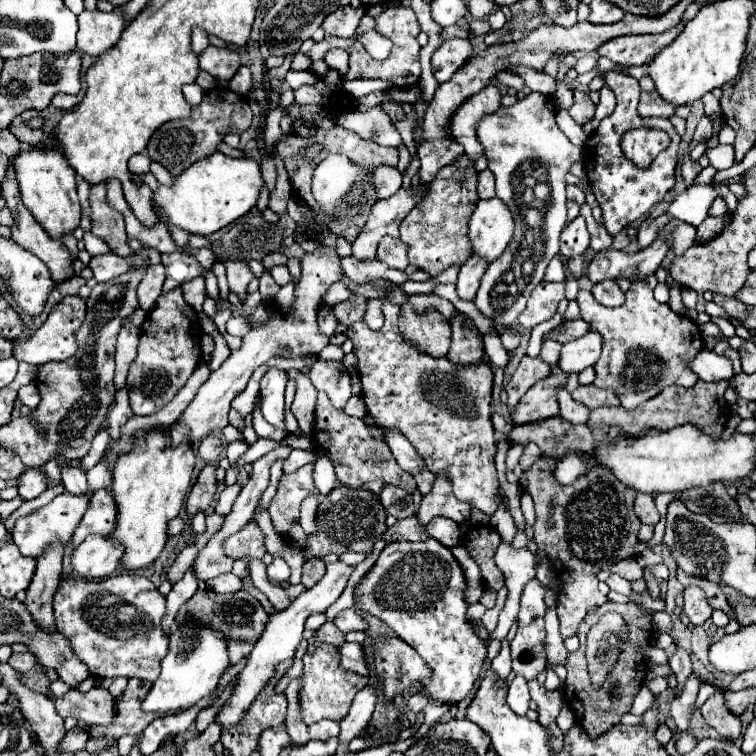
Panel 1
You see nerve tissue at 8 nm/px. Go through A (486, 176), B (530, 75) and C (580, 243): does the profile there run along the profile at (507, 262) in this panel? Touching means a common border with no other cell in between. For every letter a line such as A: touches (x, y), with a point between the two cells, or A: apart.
A: touches (494, 180)
B: touches (541, 93)
C: touches (559, 237)

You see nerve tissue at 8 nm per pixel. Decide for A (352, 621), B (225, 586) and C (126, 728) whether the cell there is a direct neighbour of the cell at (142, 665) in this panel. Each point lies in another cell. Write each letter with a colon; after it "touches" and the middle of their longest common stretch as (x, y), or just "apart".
A: apart
B: apart
C: touches (140, 680)

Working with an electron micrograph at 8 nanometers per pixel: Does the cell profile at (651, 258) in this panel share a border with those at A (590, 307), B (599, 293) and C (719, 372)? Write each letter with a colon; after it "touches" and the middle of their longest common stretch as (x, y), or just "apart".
A: touches (641, 277)
B: touches (604, 280)
C: apart

